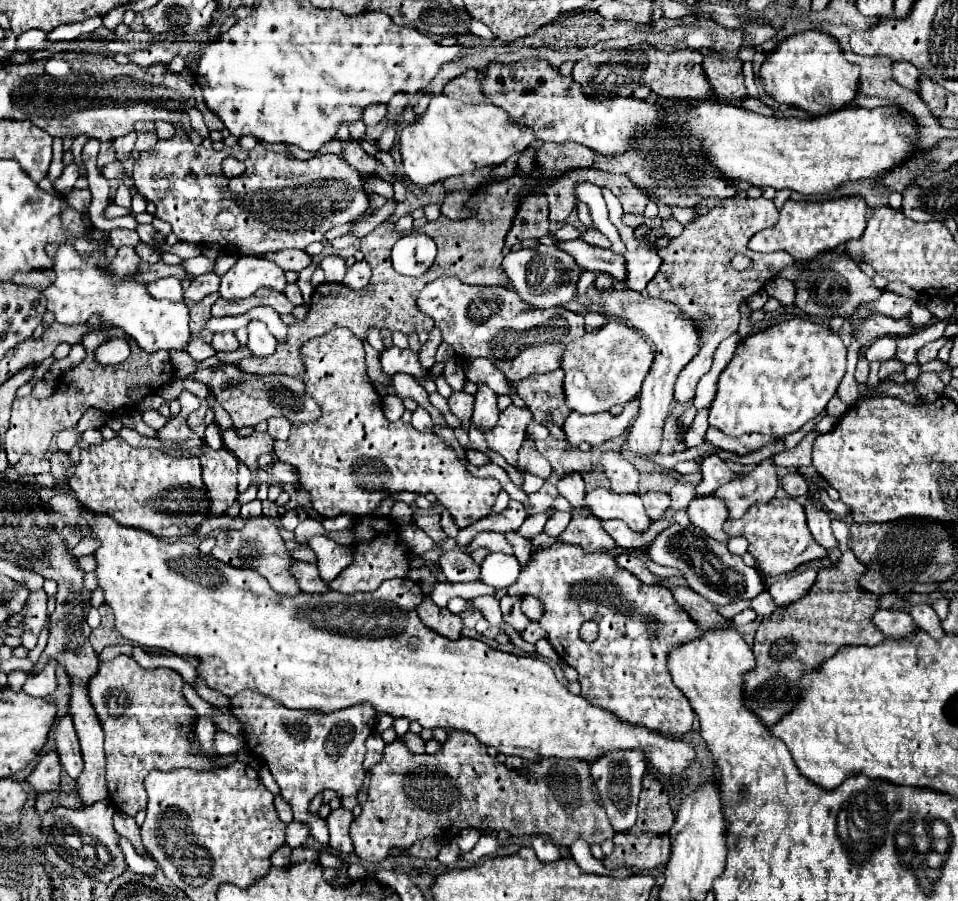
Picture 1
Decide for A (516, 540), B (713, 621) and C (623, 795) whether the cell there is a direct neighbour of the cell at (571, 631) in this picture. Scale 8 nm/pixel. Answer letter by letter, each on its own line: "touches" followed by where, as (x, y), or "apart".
A: touches (528, 559)
B: touches (686, 612)
C: apart

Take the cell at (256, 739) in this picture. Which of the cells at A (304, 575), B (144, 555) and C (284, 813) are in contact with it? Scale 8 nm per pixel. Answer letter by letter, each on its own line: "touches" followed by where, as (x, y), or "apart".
A: apart
B: touches (302, 708)
C: touches (289, 805)

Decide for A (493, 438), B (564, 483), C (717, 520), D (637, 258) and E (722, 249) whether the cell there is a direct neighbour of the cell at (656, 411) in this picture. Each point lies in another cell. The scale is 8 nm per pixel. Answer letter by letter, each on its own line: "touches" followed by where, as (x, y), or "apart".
A: apart
B: apart
C: apart
D: touches (633, 289)
E: touches (699, 334)

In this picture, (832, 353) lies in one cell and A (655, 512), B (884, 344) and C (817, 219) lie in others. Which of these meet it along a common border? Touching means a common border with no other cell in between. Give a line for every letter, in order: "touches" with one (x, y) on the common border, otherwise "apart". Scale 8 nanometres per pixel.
A: apart
B: apart
C: apart

